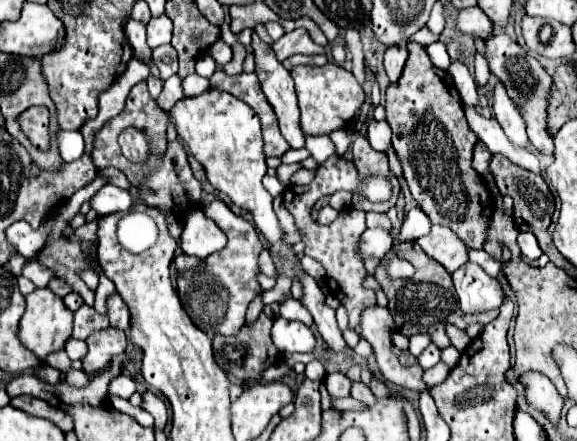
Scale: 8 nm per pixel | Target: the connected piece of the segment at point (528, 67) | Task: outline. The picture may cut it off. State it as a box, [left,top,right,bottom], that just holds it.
[486,34,554,156]

